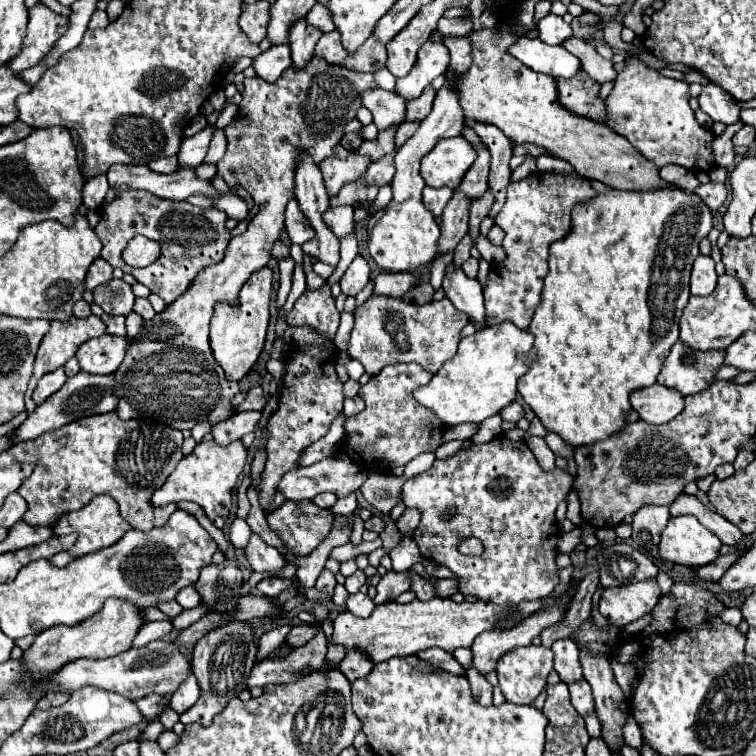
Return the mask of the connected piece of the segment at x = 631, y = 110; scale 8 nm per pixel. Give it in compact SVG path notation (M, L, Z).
M627 60L627 68L623 72L619 72L613 90L605 100L605 110L607 110L605 124L613 132L625 136L633 144L633 148L637 148L649 162L655 162L657 170L661 170L665 164L677 164L677 166L683 166L689 170L711 172L717 166L715 156L713 156L713 148L711 148L713 132L699 126L699 122L695 120L695 114L689 108L687 82L661 76L659 72L647 68L639 60Z

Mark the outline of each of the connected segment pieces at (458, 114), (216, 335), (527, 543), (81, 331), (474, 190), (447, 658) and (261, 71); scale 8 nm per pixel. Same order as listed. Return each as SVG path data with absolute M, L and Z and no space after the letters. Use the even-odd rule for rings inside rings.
M443 86L435 96L431 114L419 124L419 130L407 140L407 144L397 150L395 156L397 174L391 182L393 200L381 212L381 218L375 222L375 226L369 230L369 254L379 268L387 272L413 272L433 260L435 244L439 240L439 226L435 222L435 216L421 202L421 190L425 188L425 182L419 174L419 164L421 158L427 152L431 152L439 140L459 136L463 124L465 124L463 110L457 102L455 92Z
M267 266L255 270L255 274L251 274L251 278L243 284L239 292L239 308L227 304L219 304L215 308L215 314L211 318L211 350L215 360L225 370L227 380L241 380L251 370L263 350L265 332L269 324L271 278L273 272Z
M497 436L487 444L473 444L445 460L435 460L427 472L417 474L403 484L403 502L407 508L417 508L421 512L421 522L413 534L421 554L457 574L461 594L503 606L507 602L519 604L523 600L545 598L559 582L555 566L559 536L555 510L573 488L573 482L575 478L567 468L561 470L555 466L551 472L545 472L523 440L511 442L505 436ZM471 536L483 542L483 556L469 558L457 550L459 540Z
M93 314L87 318L71 316L65 322L59 322L59 320L51 322L51 330L41 340L41 346L39 346L39 352L35 358L33 376L29 380L25 393L25 409L29 414L37 407L31 399L33 390L37 386L37 380L43 374L61 368L77 352L77 348L83 342L97 338L103 332L105 332L105 324L101 322L101 318L97 318Z
M475 146L475 150L477 150L477 160L463 176L459 188L455 188L455 192L465 194L471 202L475 202L475 198L479 198L479 194L487 192L487 174L489 174L489 160L491 160L487 148Z
M431 648L431 650L423 650L423 652L417 652L417 656L425 662L429 662L433 668L437 670L445 670L445 672L451 672L451 674L463 674L465 668L457 662L457 658L445 650L439 650L439 648Z
M271 46L267 52L259 54L253 60L257 76L261 76L265 82L275 82L289 66L291 66L289 46Z

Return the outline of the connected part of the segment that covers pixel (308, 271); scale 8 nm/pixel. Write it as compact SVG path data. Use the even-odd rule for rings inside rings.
M304 253L303 266L306 275L306 284L310 290L316 290L325 283L325 280L323 280L320 276L317 276L317 274L313 272L313 268L310 260L311 260L311 256Z

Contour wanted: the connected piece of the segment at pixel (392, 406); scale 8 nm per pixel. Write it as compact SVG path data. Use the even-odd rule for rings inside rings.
M419 364L387 366L373 376L359 392L367 408L361 414L345 420L347 440L341 450L347 452L355 462L363 460L363 466L379 466L379 470L405 466L421 452L433 452L441 444L443 424L411 396L411 392L427 384L431 376L433 374L423 370Z

